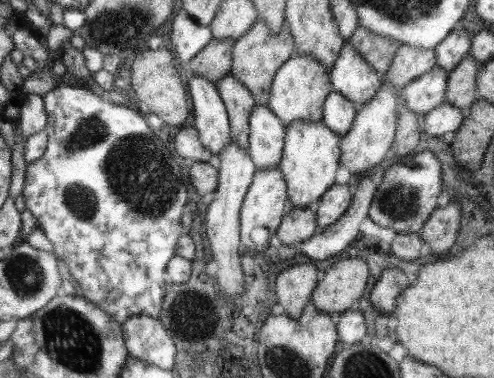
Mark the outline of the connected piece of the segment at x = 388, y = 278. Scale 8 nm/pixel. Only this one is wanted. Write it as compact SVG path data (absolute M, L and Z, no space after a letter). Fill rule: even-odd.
M389 267L379 277L371 290L370 304L379 314L389 316L395 308L397 296L411 284L405 277L405 269Z

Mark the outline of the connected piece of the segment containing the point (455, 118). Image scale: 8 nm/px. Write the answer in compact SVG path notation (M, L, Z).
M441 102L439 106L431 108L423 115L421 130L425 134L431 134L431 136L442 136L445 132L455 132L461 125L464 116L463 110Z

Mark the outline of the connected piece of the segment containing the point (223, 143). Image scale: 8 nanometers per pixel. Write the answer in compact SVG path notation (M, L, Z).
M188 74L187 90L193 108L193 128L199 134L199 142L211 154L213 161L230 142L230 120L217 85L205 77Z

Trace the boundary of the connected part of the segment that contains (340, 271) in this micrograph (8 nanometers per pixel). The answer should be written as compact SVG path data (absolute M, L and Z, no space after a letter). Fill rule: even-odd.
M341 259L324 271L324 278L310 296L319 312L339 315L349 310L365 289L369 269L361 259Z

